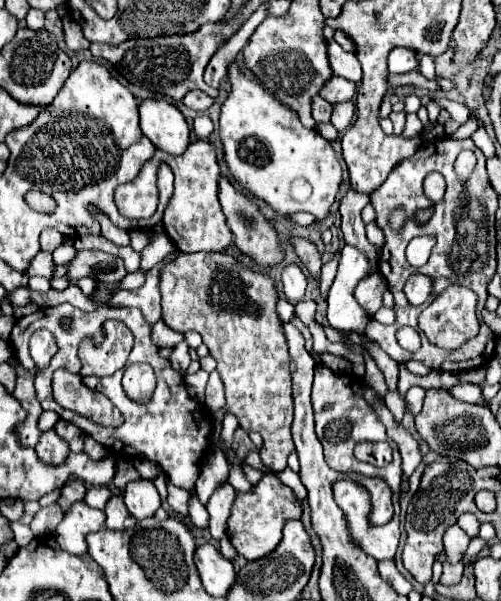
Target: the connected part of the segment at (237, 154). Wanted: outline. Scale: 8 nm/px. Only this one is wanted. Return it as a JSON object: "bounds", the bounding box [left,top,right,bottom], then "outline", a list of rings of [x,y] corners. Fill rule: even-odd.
{"bounds":[219,63,341,219],"outline":[[[237,63],[229,65],[229,77],[231,91],[221,105],[219,137],[233,179],[281,215],[307,211],[325,219],[341,185],[341,165],[331,143],[315,129],[303,127],[297,113],[279,103],[257,81],[245,79]]]}

